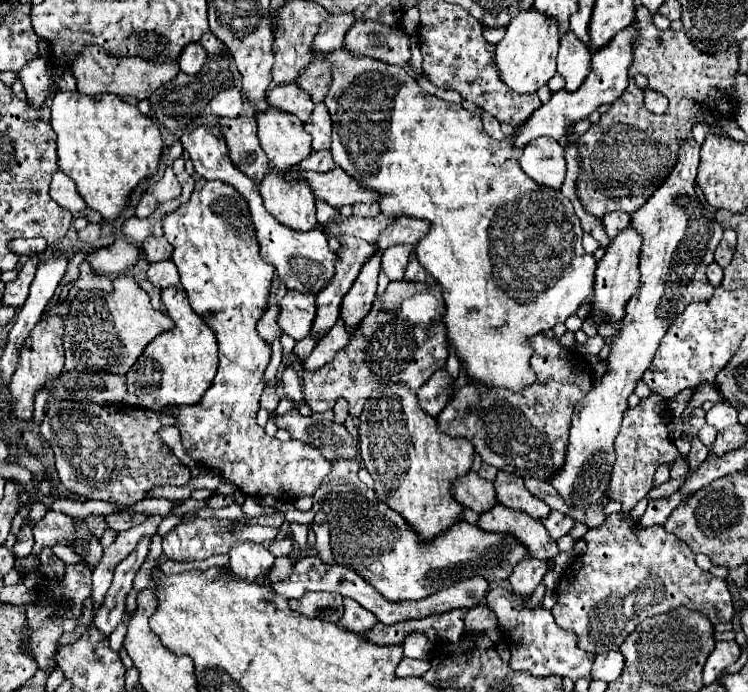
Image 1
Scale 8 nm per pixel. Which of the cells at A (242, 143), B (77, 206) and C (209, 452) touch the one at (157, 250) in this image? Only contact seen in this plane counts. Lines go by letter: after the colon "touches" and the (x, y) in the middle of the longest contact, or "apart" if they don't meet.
A: apart
B: apart
C: touches (169, 243)

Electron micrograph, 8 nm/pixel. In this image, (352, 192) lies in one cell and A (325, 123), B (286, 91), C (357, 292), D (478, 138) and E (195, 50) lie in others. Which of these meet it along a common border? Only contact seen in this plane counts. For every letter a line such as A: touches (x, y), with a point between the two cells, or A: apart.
A: apart
B: apart
C: apart
D: touches (361, 183)
E: apart

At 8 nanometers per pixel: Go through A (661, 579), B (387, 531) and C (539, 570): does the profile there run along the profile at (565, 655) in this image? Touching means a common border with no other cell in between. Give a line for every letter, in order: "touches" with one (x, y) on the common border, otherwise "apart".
A: touches (572, 634)
B: touches (497, 583)
C: touches (514, 594)

